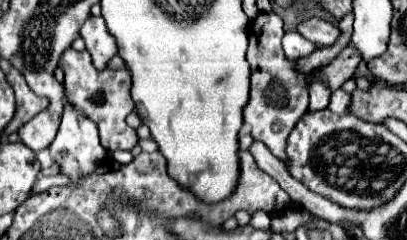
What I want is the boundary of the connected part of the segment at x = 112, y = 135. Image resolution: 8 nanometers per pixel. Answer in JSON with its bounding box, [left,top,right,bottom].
[59,48,137,152]

